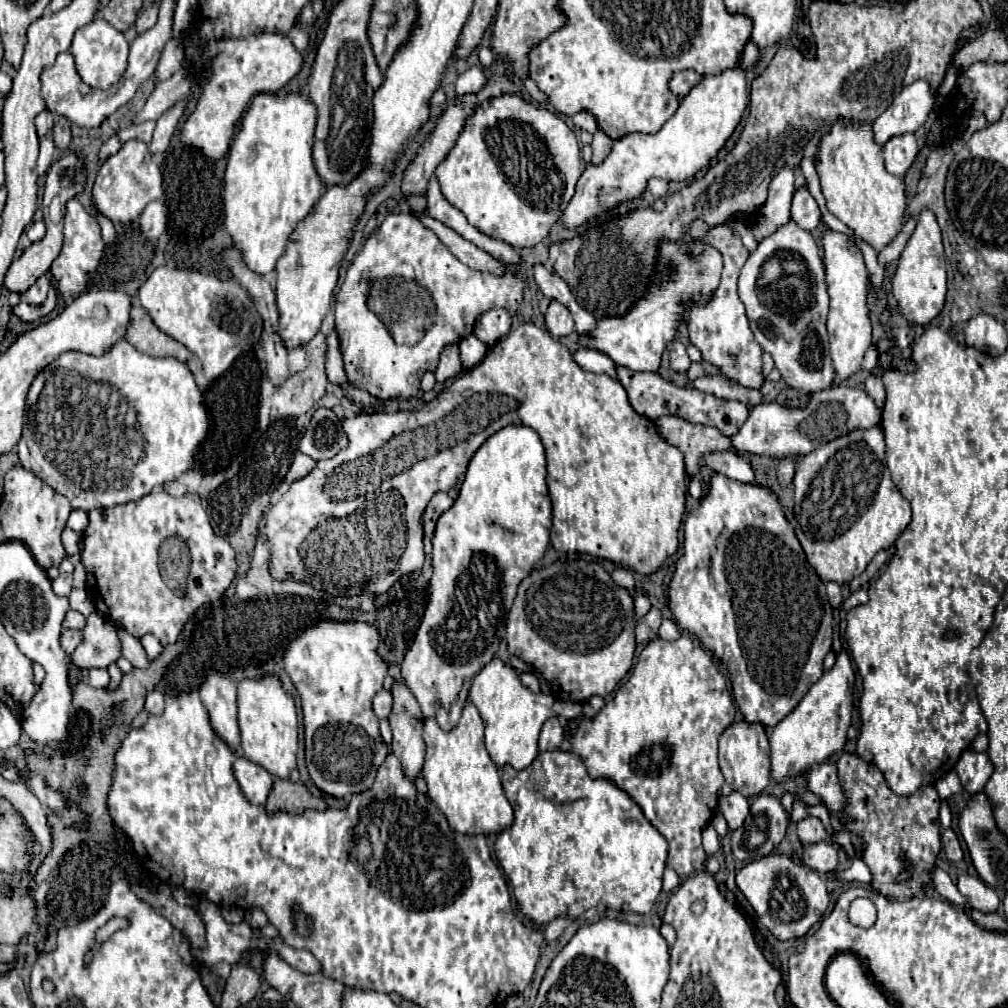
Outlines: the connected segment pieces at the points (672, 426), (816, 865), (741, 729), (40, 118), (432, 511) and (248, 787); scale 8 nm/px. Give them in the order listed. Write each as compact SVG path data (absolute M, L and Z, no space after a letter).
M659 417L655 421L661 437L677 447L685 455L687 473L697 475L697 459L711 451L729 451L729 439L725 439L715 427L693 425L681 417Z
M817 843L811 847L803 849L803 863L811 869L815 869L821 875L827 875L837 869L839 857L837 857L837 847L833 843Z
M735 723L729 729L723 731L719 739L719 765L727 779L727 783L733 787L733 791L743 793L745 797L753 797L755 793L761 793L767 785L767 777L771 775L771 759L769 759L769 741L767 733L761 725L749 725L749 723Z
M47 109L41 111L41 113L35 117L35 125L37 125L37 133L39 133L39 137L45 135L45 133L49 133L51 127L53 127L53 113L47 111Z
M435 493L433 499L429 501L425 513L423 513L423 527L425 527L425 535L427 537L433 537L435 533L435 525L437 525L437 519L453 505L453 499L447 495L447 493Z
M239 757L233 765L233 771L235 771L235 777L237 777L245 797L251 803L263 805L275 783L273 775L265 767L249 761L247 757Z

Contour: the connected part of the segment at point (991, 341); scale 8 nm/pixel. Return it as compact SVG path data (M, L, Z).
M979 313L965 323L965 341L969 347L989 355L1001 355L1007 349L1005 327L991 315Z

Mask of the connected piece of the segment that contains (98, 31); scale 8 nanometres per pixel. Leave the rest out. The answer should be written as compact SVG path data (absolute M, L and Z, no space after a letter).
M95 17L89 25L77 29L71 45L71 53L75 57L77 73L79 77L95 89L105 89L111 87L113 83L119 81L127 67L127 53L129 53L129 43L125 41L123 33L117 31L113 25L109 25L103 17Z

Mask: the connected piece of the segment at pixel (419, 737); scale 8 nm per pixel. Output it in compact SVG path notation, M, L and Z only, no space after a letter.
M395 681L391 687L393 711L389 715L389 725L393 731L393 753L401 759L409 779L415 779L423 769L425 743L423 743L423 715L417 699L405 685L405 681Z

